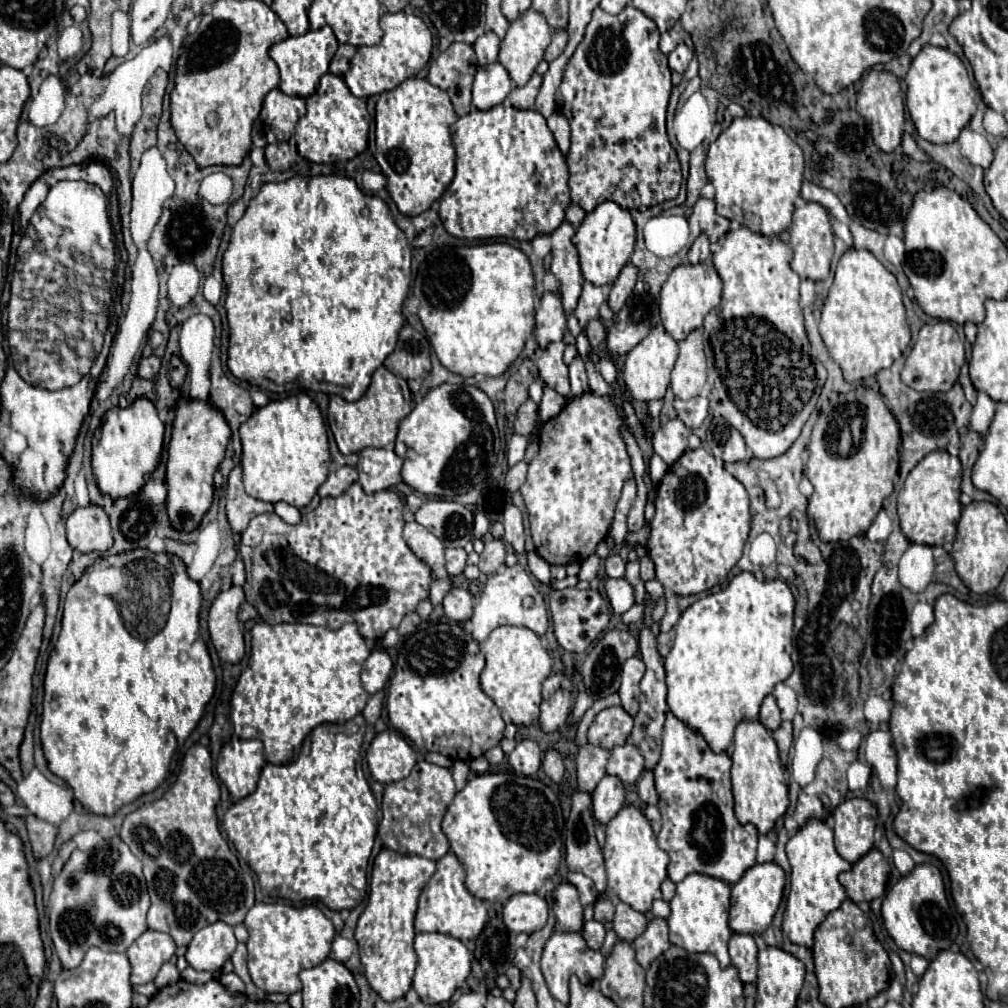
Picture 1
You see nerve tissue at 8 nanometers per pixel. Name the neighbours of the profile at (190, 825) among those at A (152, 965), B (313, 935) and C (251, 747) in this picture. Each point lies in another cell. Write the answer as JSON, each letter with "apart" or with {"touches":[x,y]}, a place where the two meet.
{"A":{"touches":[165,933]},"B":{"touches":[248,911]},"C":{"touches":[214,771]}}

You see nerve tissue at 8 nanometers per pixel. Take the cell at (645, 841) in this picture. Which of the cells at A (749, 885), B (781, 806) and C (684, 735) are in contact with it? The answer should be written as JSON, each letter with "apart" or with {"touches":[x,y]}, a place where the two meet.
{"A":"apart","B":"apart","C":{"touches":[666,852]}}

